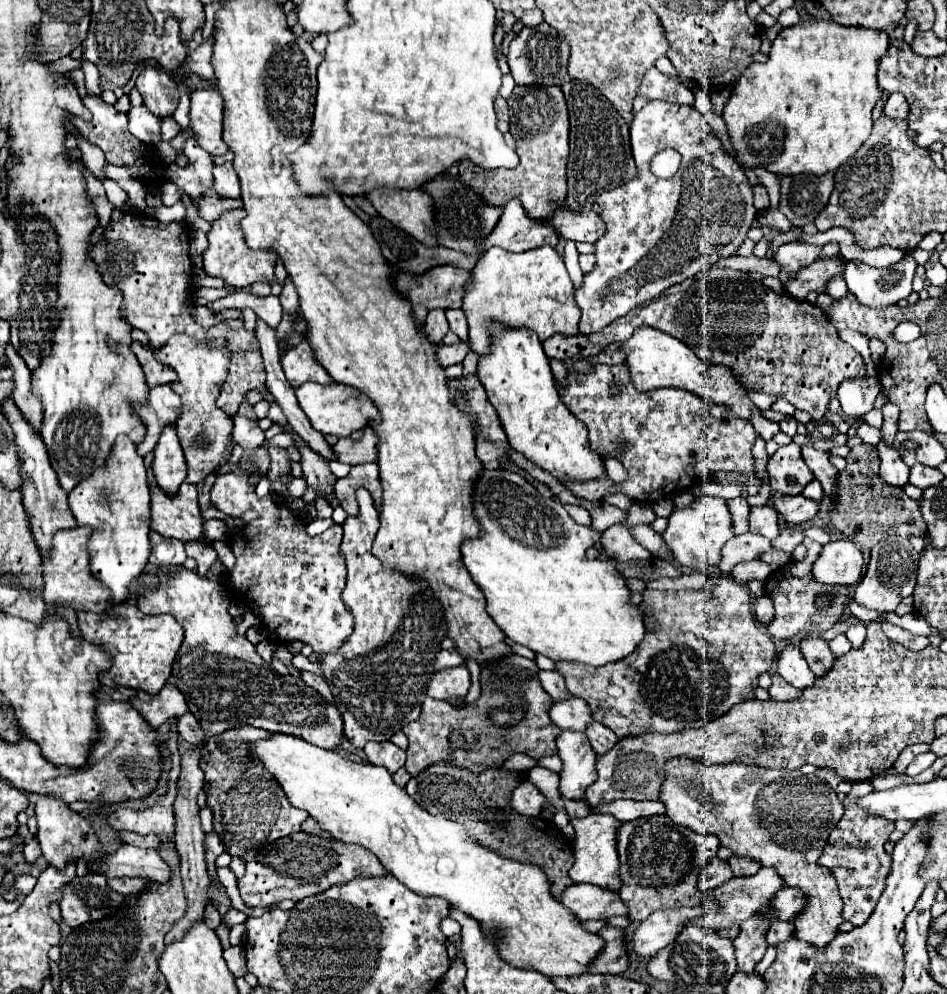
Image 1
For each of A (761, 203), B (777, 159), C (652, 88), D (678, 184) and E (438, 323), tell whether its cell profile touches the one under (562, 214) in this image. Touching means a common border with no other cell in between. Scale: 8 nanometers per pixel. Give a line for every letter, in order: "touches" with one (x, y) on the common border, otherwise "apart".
A: apart
B: apart
C: apart
D: touches (604, 226)
E: apart

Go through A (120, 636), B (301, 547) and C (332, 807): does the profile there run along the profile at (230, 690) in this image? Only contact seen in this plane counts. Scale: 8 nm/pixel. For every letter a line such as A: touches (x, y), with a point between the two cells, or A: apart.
A: touches (181, 642)
B: touches (227, 586)
C: touches (305, 740)

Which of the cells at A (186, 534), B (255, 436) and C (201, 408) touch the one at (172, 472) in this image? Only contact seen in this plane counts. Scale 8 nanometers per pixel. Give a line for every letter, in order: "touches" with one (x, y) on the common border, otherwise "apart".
A: touches (165, 492)
B: apart
C: touches (182, 451)

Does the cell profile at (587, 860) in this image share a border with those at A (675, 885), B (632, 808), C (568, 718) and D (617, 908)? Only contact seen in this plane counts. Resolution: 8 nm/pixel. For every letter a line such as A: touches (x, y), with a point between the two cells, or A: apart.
A: touches (618, 858)
B: touches (610, 814)
C: apart
D: touches (596, 885)

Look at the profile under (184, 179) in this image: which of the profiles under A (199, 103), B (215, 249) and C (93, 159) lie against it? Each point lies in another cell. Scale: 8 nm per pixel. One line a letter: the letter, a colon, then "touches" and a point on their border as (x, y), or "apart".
A: touches (200, 145)
B: apart
C: apart

